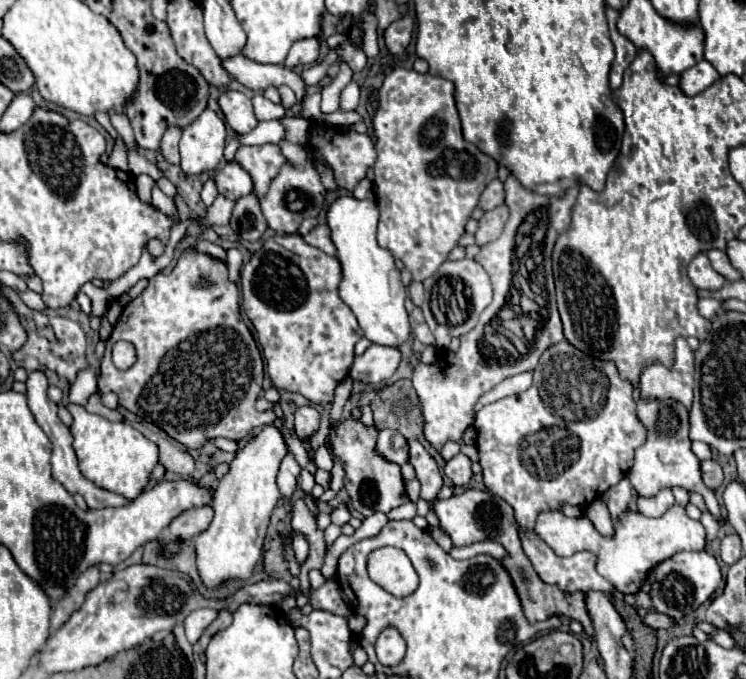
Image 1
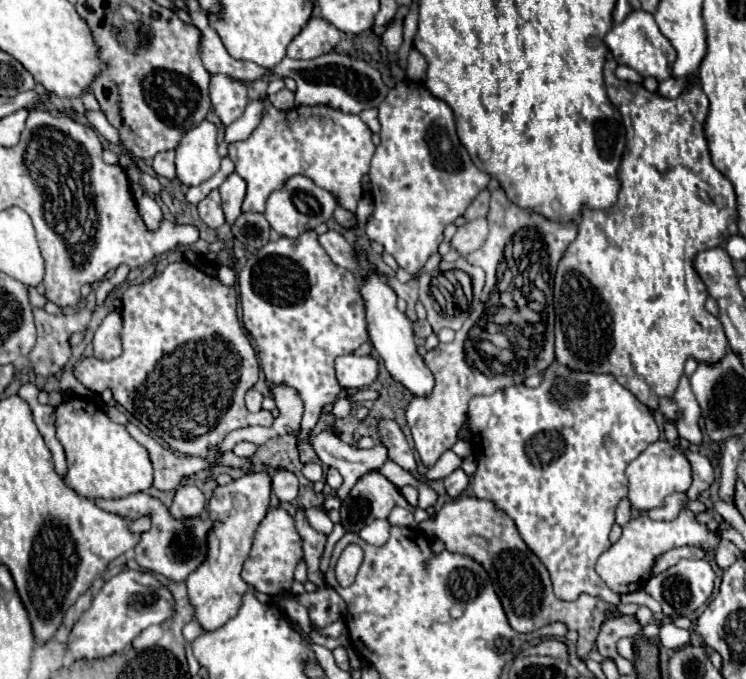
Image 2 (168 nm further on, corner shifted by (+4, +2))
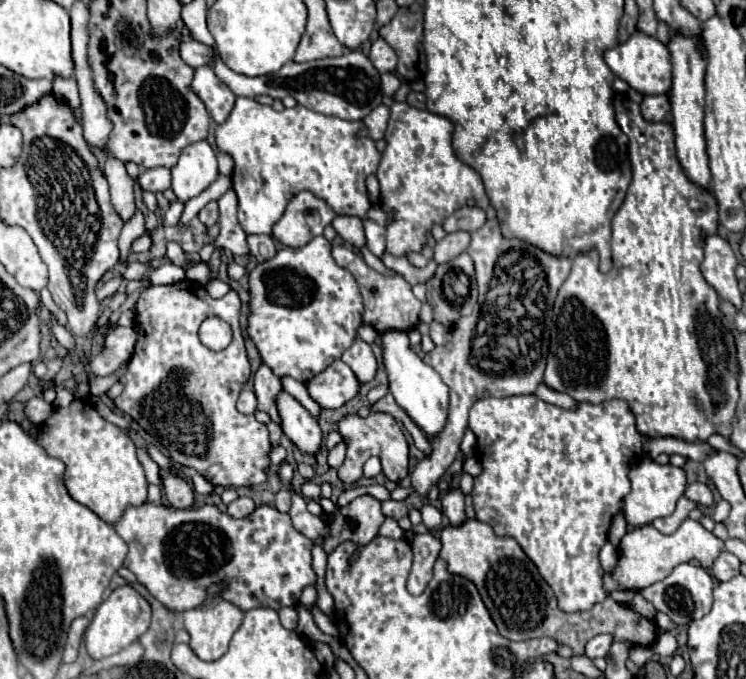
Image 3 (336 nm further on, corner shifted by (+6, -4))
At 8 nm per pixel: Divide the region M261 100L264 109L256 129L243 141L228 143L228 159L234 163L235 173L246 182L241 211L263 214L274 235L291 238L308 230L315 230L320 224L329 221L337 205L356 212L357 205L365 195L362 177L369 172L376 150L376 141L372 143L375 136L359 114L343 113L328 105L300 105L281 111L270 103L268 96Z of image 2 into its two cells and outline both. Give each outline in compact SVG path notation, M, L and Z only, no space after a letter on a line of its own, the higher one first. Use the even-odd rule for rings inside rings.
M268 96L261 100L264 109L256 129L243 141L228 143L228 159L234 163L235 173L246 182L241 211L264 214L272 192L282 189L288 179L304 175L317 187L329 191L337 205L356 212L365 195L362 177L369 172L376 150L376 141L372 143L375 136L359 114L343 113L328 105L300 105L281 111L270 103Z
M296 175L288 179L282 189L277 189L268 196L263 215L266 216L274 235L296 238L329 221L334 215L336 206L337 201L329 191L317 187L312 179L304 175Z

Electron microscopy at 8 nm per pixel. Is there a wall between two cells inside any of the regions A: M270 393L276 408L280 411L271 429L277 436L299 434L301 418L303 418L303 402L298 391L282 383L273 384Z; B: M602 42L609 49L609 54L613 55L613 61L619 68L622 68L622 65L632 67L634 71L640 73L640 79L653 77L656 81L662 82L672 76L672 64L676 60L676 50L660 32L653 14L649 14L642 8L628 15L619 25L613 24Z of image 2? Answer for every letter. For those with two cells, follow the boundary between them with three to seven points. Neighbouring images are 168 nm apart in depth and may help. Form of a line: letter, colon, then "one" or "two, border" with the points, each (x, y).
A: one
B: one

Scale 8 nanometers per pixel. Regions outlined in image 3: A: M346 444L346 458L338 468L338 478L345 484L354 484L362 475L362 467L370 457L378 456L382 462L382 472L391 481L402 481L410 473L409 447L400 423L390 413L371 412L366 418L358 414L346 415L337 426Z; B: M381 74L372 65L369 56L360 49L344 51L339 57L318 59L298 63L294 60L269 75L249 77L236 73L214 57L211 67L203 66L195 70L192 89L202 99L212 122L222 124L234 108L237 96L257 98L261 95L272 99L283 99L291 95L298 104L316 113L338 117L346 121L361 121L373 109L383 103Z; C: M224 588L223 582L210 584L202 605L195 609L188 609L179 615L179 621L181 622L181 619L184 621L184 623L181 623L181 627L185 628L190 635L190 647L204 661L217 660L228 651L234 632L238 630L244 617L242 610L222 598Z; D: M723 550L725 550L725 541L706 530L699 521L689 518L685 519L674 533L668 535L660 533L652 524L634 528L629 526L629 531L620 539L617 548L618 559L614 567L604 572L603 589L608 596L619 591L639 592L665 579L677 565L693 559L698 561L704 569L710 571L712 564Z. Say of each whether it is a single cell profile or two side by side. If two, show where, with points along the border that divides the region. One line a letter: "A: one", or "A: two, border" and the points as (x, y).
A: one
B: two, border (211, 67), (213, 72), (237, 95)
C: one
D: one

